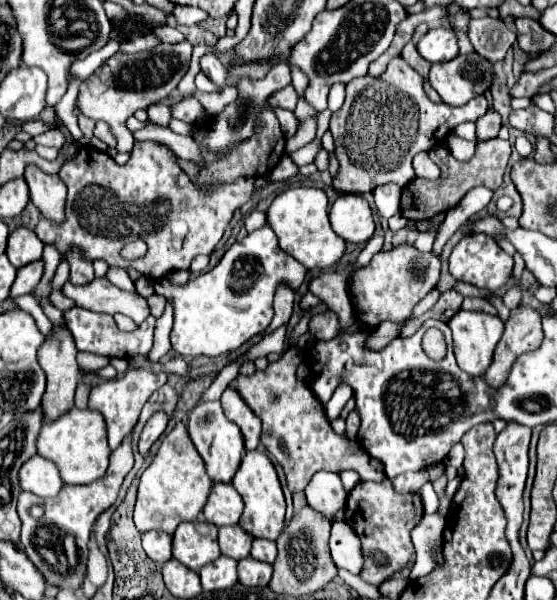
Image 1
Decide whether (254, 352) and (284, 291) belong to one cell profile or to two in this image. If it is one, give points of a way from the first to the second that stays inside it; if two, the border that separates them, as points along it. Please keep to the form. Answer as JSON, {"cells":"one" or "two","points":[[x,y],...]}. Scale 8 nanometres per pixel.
{"cells":"two","points":[[263,335],[271,335],[273,331],[276,331],[276,328],[283,327],[284,324],[288,323]]}

